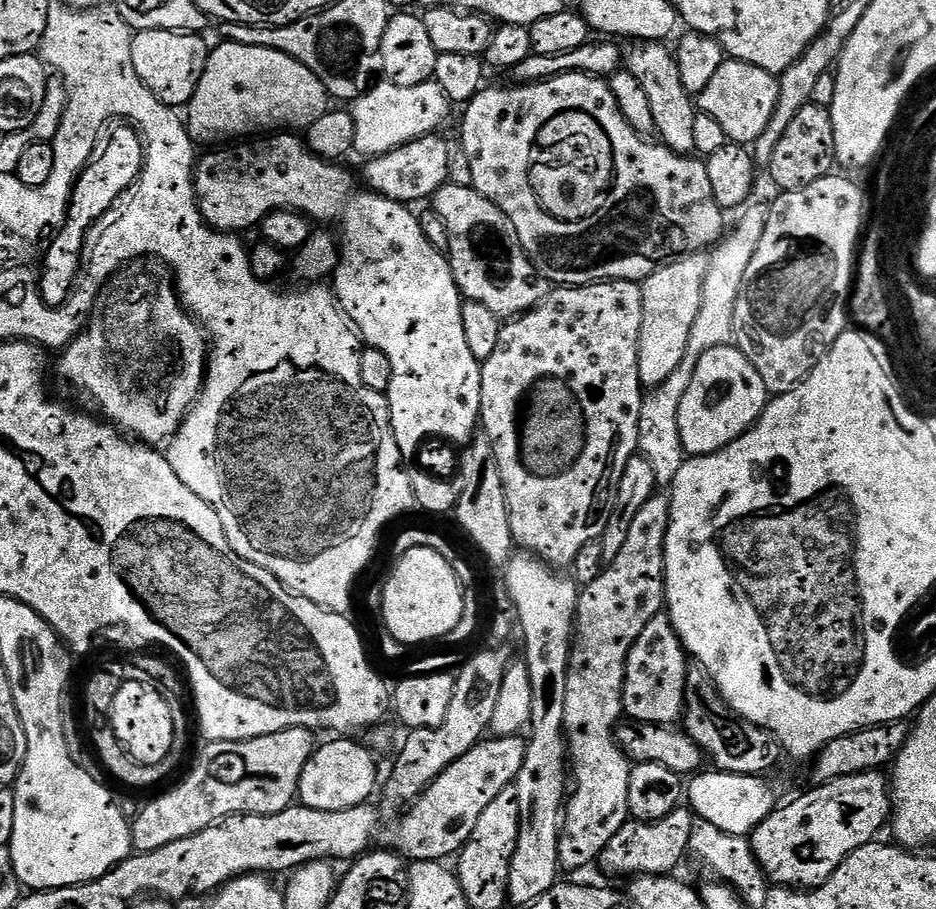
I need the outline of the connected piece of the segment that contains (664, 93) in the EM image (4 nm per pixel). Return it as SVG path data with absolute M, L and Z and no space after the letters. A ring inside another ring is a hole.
M636 42L626 52L626 71L634 74L638 82L642 82L642 90L646 90L646 98L650 101L650 110L654 114L655 135L659 143L680 156L692 156L694 146L694 118L698 111L694 97L682 86L682 74L678 74L678 62L673 49L660 42Z

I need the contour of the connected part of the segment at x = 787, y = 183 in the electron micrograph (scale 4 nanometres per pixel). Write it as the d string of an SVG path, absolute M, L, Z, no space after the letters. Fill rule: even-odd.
M810 102L802 106L802 110L798 110L790 126L782 130L782 138L778 138L778 146L774 146L774 158L766 165L766 172L772 175L773 182L778 186L777 189L783 193L802 190L818 182L818 178L833 171L832 164L836 163L831 111Z

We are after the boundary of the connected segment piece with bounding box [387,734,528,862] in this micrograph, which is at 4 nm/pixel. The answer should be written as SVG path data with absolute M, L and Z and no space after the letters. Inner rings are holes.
M517 734L485 738L466 750L458 762L450 762L450 766L430 782L428 789L403 813L405 816L389 830L387 847L408 862L444 862L449 859L447 856L455 857L470 834L474 834L474 826L478 826L478 818L482 818L486 806L490 806L502 790L515 785L527 749L525 737Z

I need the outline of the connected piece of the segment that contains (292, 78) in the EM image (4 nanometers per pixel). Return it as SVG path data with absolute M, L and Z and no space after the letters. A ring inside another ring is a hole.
M220 42L209 51L202 82L186 106L186 131L196 144L220 146L257 134L309 127L308 149L325 162L340 162L354 149L354 118L340 106L328 112L328 104L328 91L302 62L273 48Z

